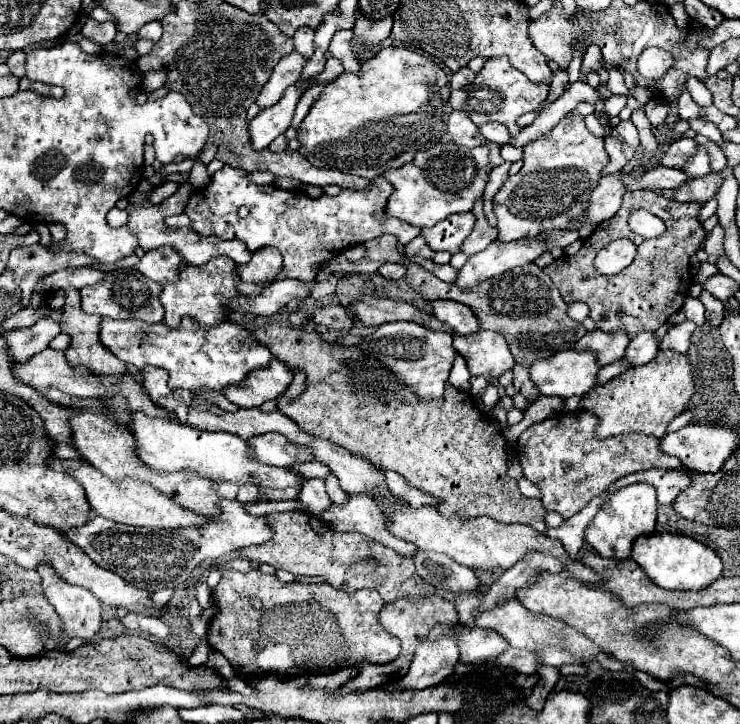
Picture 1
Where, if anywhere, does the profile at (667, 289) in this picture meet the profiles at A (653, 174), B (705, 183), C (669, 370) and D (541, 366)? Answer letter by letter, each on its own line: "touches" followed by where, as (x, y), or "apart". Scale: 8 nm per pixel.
A: touches (643, 188)
B: touches (687, 202)
C: apart
D: apart

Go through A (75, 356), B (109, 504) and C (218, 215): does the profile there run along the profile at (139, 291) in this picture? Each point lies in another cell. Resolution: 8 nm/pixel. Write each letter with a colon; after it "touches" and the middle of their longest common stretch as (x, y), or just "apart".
A: touches (86, 311)
B: apart
C: apart

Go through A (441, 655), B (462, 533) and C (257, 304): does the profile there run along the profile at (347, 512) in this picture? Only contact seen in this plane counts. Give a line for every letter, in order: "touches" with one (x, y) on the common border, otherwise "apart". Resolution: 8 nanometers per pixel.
A: apart
B: touches (397, 536)
C: apart

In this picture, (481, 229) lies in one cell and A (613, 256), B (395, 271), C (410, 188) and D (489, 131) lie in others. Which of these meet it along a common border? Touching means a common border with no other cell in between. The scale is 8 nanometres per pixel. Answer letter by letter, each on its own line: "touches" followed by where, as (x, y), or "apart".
A: apart
B: apart
C: touches (474, 204)
D: apart

